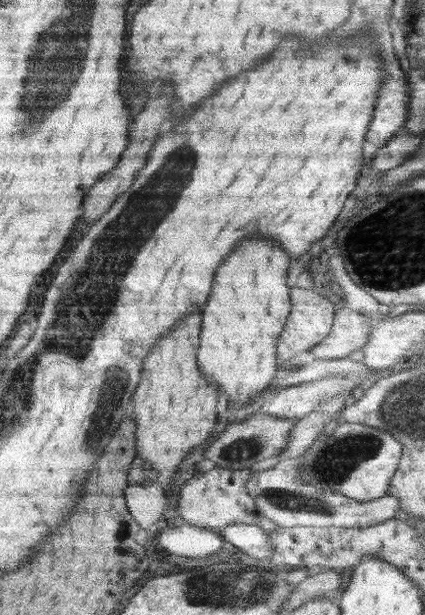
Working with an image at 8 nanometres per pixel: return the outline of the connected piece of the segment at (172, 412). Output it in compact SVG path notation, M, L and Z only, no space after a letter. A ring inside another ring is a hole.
M198 312L200 316L192 316L188 320L182 321L182 326L178 326L178 330L166 338L162 338L162 342L158 344L158 350L154 350L150 354L148 360L145 361L144 378L142 384L138 387L135 394L135 409L132 417L138 423L138 452L137 456L146 460L146 463L156 465L156 469L160 471L160 483L163 495L174 494L172 486L174 486L174 478L180 472L182 462L202 444L210 442L213 439L216 426L218 426L218 400L220 400L220 384L215 380L207 378L202 372L199 365L200 353L200 334L202 334L202 312Z

